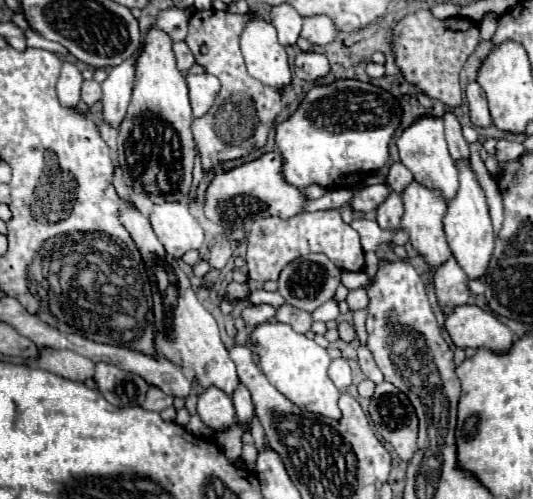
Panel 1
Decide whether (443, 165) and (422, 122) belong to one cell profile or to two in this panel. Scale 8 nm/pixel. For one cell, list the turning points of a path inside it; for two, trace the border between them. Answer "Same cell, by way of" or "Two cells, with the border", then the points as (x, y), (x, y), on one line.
Same cell, by way of (434, 146)

